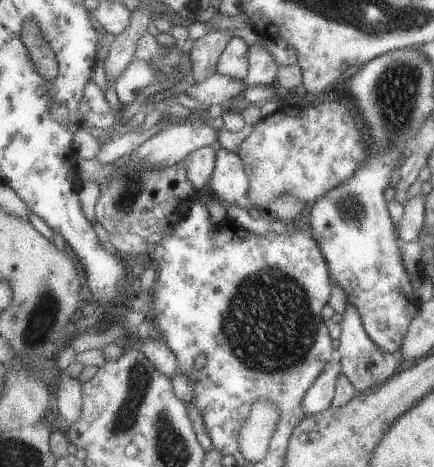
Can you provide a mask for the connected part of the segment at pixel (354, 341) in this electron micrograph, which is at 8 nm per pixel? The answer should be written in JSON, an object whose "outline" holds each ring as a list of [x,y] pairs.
{"outline":[[[349,304],[341,316],[343,318],[339,322],[335,360],[341,366],[341,374],[345,374],[345,378],[351,382],[355,394],[367,394],[367,392],[383,386],[391,376],[397,374],[397,362],[393,358],[393,354],[383,354],[381,350],[377,350],[377,346],[373,342],[369,342],[369,338],[363,332],[361,316],[359,316],[359,310],[355,308],[355,304]]]}

